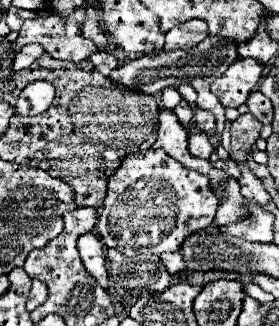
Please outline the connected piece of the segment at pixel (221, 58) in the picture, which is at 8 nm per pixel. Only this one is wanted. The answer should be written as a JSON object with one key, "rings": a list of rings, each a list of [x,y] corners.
{"rings":[[[207,36],[199,46],[191,48],[189,52],[159,52],[155,56],[141,56],[137,60],[131,60],[119,68],[115,68],[109,78],[117,84],[123,84],[129,90],[143,92],[143,94],[155,94],[167,86],[179,86],[179,84],[191,84],[197,90],[197,108],[207,110],[215,116],[217,136],[221,136],[226,123],[225,108],[219,102],[217,96],[211,94],[209,86],[215,78],[221,76],[221,72],[227,70],[229,64],[237,60],[237,44],[233,40],[223,40],[217,36]]]}

